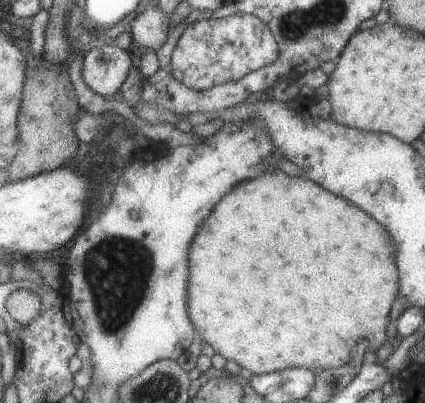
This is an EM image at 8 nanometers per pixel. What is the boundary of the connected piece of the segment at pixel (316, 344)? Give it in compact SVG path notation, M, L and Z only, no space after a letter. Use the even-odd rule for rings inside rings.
M279 170L265 173L261 177L243 181L229 193L211 217L201 227L197 241L193 241L191 249L191 279L189 279L189 313L199 331L199 338L210 344L217 354L228 360L235 360L254 374L268 374L289 368L305 368L311 371L323 371L349 365L352 358L365 346L374 350L381 349L388 340L386 330L390 320L390 312L400 293L400 271L395 259L395 241L393 237L363 209L349 203L345 197L329 191L321 183L304 176L288 175Z

